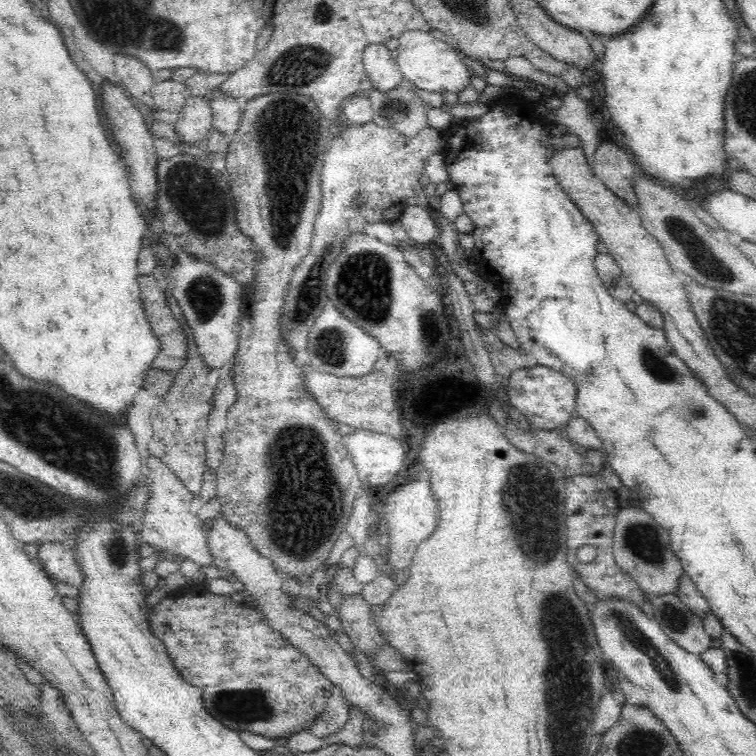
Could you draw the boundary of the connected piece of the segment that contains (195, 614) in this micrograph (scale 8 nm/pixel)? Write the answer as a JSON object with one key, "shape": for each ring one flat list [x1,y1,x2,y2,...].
{"shape":[[194,588,188,596,162,600,149,611,147,621,150,633,162,641,180,676,202,690,208,715,230,730,246,730,275,740,287,738,312,726,329,702,333,686,320,669,280,632,273,630,262,613,254,608,240,608,229,596,216,596,207,588]]}

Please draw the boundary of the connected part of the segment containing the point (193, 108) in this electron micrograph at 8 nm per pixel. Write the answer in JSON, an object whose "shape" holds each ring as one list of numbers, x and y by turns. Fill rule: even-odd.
{"shape":[[188,96,185,106,178,113,178,120,174,126,177,131,176,142,198,146,198,143,206,140,213,130,212,107,207,98]]}

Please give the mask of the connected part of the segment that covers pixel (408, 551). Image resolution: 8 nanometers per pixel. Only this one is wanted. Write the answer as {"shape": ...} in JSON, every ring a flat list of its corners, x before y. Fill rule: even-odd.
{"shape":[[424,475,420,480,409,482,394,490,384,508,384,518,388,526,388,563,394,570,408,570,418,545,426,540,433,532,439,517,439,510,430,481]]}

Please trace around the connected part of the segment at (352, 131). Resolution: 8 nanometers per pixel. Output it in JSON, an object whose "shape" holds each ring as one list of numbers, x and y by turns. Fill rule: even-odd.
{"shape":[[374,121,362,126,344,124,333,130,321,171,322,198,310,250,292,272,278,320,280,341,290,347,292,357,307,348,311,326,329,301,326,274,342,252,342,244,352,234,366,232,368,226,398,220,400,211,408,205,426,206,428,198,418,180,425,173,428,158,445,148,443,133,429,126,414,137,403,136,392,128,381,128]]}

